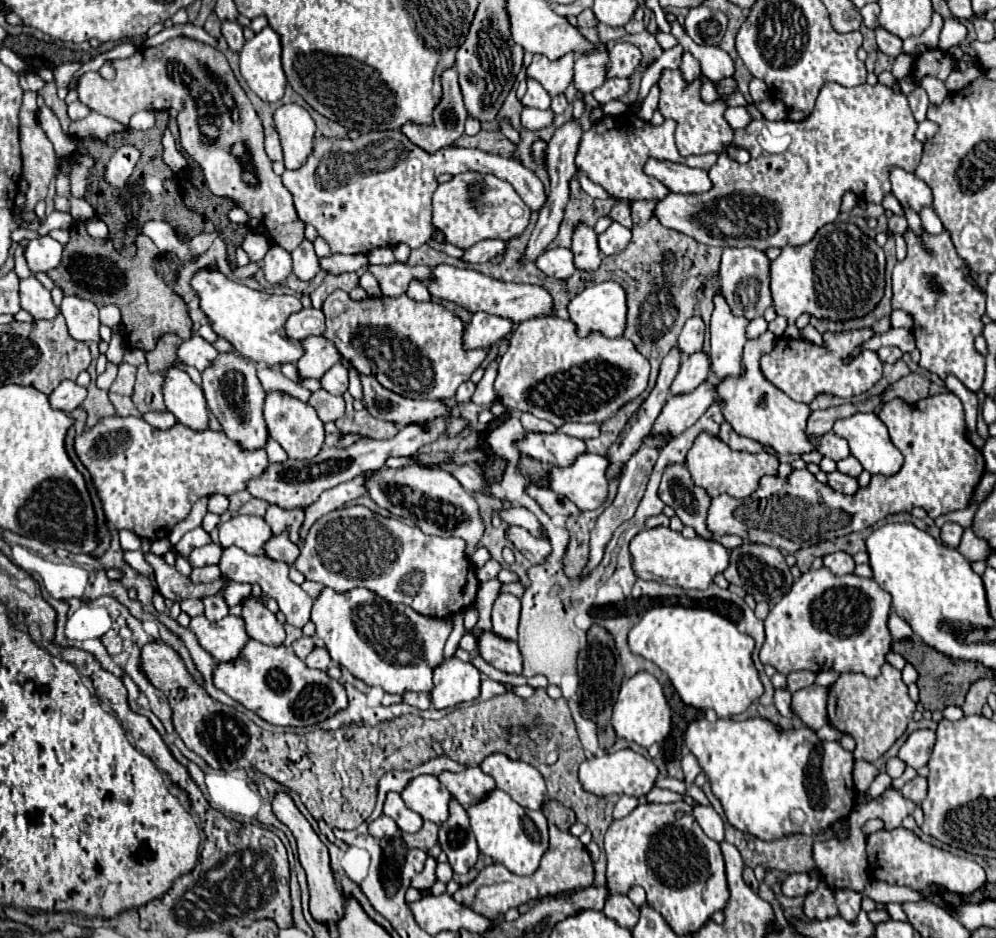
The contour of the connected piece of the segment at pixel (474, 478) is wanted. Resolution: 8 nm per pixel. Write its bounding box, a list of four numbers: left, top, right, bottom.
[438,462,484,490]

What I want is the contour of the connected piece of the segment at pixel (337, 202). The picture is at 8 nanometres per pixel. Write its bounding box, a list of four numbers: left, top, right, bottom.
[282,130,546,254]

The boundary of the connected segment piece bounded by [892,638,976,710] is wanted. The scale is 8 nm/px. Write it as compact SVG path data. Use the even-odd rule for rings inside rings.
M918 638L894 642L892 650L898 652L908 664L912 664L918 670L918 688L920 688L920 702L926 710L944 710L946 706L954 704L960 706L964 702L964 696L970 688L970 684L976 680L974 676L974 662L964 662L964 660L954 660L950 656L940 654L934 648L922 648L922 642Z

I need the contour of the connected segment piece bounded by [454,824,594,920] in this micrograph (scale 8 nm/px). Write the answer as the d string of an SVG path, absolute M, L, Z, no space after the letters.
M550 824L548 828L550 828L550 844L540 860L538 870L532 876L518 876L506 870L502 864L490 864L482 868L470 884L460 886L460 890L454 892L454 900L474 910L476 914L486 916L488 920L500 920L510 908L518 908L536 898L556 896L562 892L574 892L590 886L594 878L594 868L584 844L570 832L558 830L554 824Z

